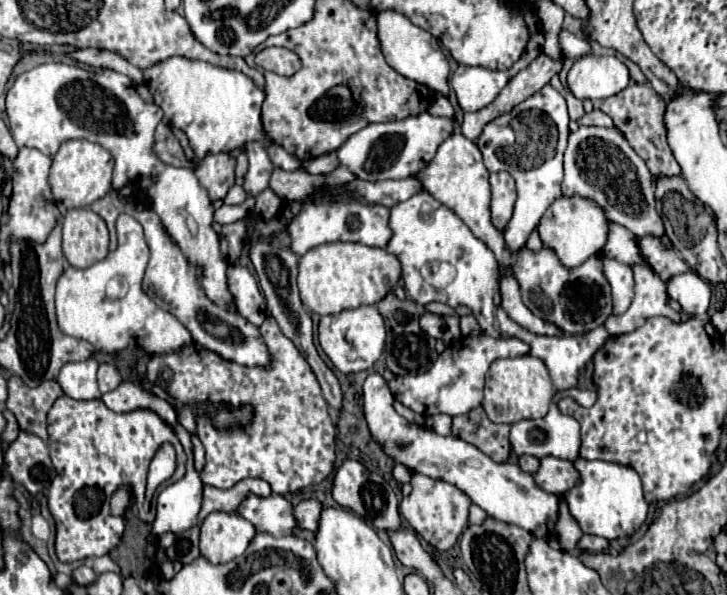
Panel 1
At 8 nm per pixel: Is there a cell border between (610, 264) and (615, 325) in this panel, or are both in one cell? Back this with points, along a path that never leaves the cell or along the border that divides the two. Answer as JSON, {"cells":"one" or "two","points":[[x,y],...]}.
{"cells":"two","points":[[612,315],[624,314],[629,309],[632,299],[634,298],[634,272],[632,267]]}

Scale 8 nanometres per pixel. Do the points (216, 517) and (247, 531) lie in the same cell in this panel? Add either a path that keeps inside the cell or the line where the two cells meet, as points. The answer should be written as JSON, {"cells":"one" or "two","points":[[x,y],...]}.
{"cells":"one","points":[[232,523]]}

